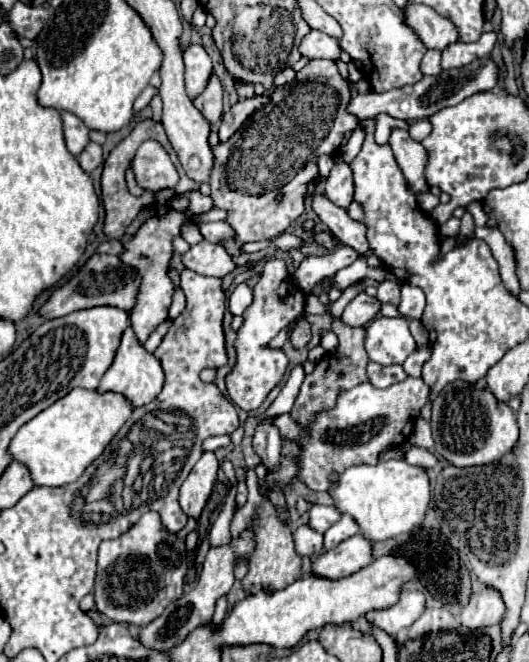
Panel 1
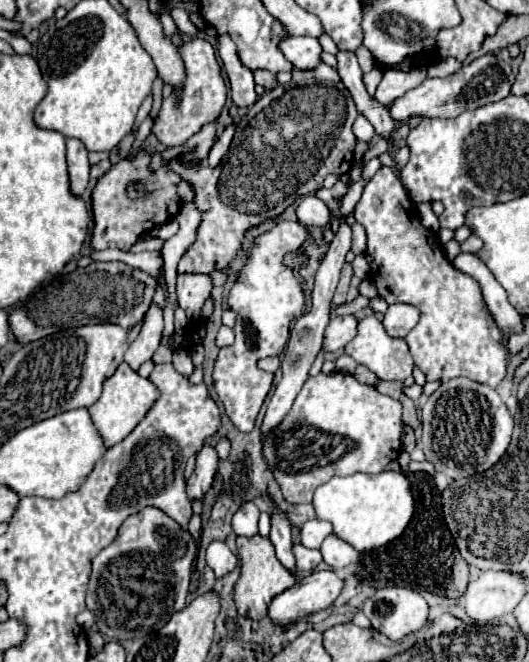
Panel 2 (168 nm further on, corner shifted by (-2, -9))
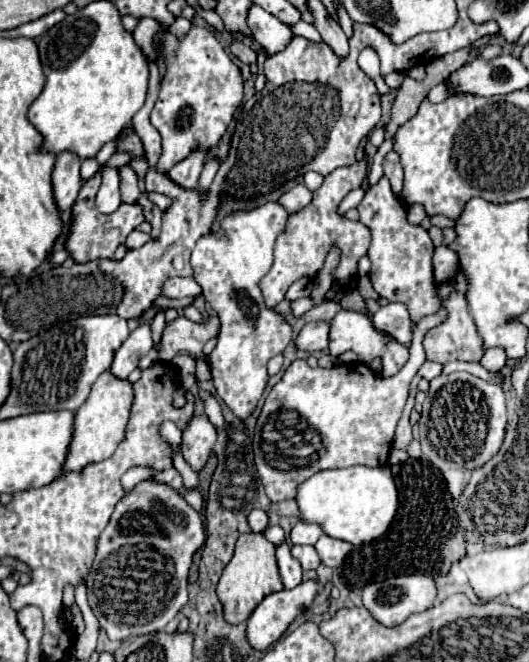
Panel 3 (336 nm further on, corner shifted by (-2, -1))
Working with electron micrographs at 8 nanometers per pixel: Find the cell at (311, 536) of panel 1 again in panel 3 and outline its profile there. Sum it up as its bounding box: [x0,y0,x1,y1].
[291,545,321,569]

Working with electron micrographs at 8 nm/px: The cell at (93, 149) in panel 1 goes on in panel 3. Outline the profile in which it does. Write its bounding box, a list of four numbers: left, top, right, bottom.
[97,165,121,213]

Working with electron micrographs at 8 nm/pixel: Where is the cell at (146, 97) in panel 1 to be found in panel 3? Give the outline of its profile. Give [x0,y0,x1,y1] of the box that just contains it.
[169,17,191,37]

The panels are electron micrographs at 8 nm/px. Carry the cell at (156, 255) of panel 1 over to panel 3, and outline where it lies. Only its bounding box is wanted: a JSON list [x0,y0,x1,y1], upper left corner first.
[109,323,153,379]

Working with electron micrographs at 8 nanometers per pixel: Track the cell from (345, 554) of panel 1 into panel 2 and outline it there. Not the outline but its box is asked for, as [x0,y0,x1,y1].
[267,571,343,627]

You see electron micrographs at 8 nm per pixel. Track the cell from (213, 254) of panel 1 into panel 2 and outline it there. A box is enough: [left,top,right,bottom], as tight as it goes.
[175,275,213,325]

